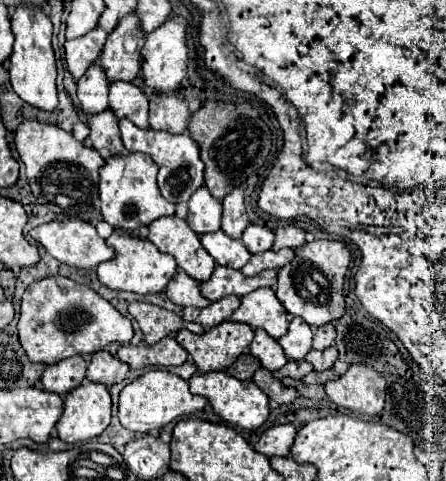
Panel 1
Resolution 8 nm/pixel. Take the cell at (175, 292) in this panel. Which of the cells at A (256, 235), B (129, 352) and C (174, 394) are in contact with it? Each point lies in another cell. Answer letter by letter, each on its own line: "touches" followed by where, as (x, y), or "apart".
A: apart
B: apart
C: apart

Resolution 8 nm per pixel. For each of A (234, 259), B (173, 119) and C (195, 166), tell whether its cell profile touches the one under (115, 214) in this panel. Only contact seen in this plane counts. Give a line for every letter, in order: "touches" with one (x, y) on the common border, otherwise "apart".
A: apart
B: apart
C: touches (156, 175)

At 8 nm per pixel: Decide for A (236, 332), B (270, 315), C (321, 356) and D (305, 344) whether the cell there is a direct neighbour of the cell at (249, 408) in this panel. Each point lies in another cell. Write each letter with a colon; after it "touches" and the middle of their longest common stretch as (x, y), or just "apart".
A: touches (211, 371)
B: apart
C: apart
D: apart

